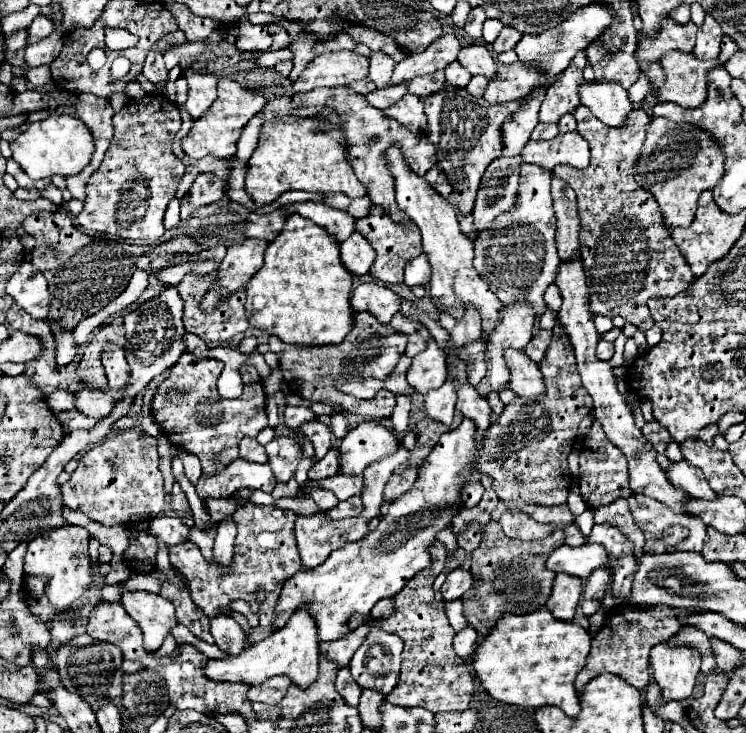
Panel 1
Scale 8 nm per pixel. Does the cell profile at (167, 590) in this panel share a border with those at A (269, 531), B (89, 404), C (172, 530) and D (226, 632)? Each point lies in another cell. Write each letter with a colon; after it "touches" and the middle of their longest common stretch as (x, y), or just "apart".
A: touches (196, 604)
B: apart
C: apart
D: touches (209, 631)

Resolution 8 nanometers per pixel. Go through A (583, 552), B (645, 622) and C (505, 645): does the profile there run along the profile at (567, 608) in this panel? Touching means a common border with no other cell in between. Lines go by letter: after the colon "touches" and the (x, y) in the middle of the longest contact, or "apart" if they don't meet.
A: touches (570, 575)
B: apart
C: touches (554, 616)

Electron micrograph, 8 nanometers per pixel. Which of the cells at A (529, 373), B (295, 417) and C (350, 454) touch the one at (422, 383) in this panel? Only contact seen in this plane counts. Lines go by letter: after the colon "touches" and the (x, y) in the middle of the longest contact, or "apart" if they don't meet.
A: apart
B: apart
C: apart

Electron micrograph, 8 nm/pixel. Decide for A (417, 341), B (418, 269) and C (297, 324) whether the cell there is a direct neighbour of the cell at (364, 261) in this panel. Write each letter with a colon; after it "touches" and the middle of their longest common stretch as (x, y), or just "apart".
A: apart
B: apart
C: touches (342, 261)

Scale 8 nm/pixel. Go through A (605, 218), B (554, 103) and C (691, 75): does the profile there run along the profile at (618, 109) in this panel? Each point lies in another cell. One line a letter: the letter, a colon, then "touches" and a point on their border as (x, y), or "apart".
A: touches (603, 121)
B: touches (579, 93)
C: apart

